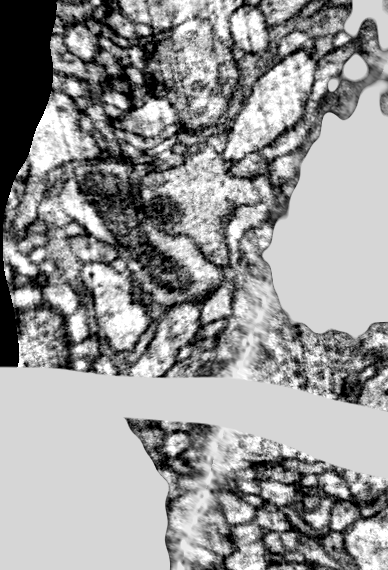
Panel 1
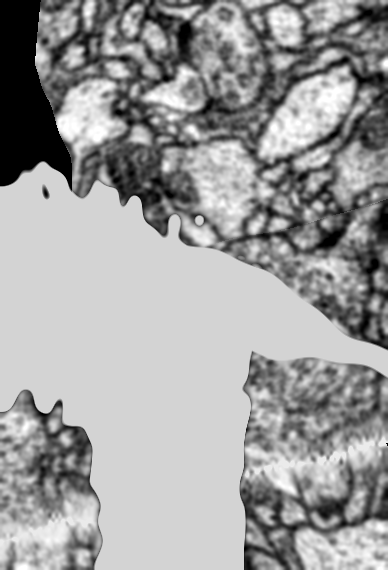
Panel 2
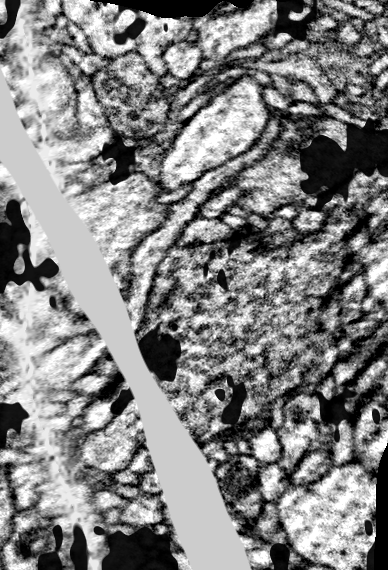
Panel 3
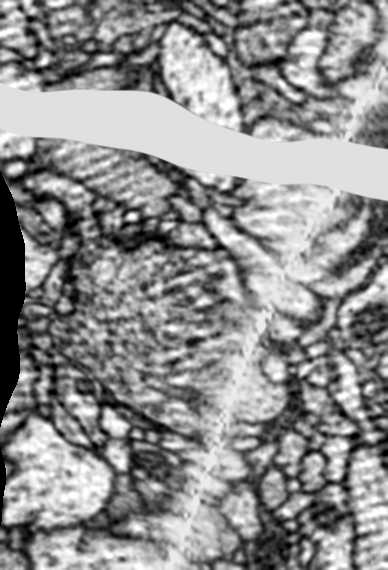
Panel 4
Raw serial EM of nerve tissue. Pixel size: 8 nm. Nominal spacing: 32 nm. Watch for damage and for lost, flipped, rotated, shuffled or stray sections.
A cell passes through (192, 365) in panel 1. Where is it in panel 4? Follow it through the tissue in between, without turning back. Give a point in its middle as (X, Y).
(322, 376)

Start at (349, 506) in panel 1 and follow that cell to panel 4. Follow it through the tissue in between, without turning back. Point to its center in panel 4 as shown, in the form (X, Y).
(117, 456)

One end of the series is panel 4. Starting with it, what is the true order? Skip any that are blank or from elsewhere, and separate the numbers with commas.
4, 3, 2, 1

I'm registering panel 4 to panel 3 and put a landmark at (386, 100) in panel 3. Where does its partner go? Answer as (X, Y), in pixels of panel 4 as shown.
(38, 50)

